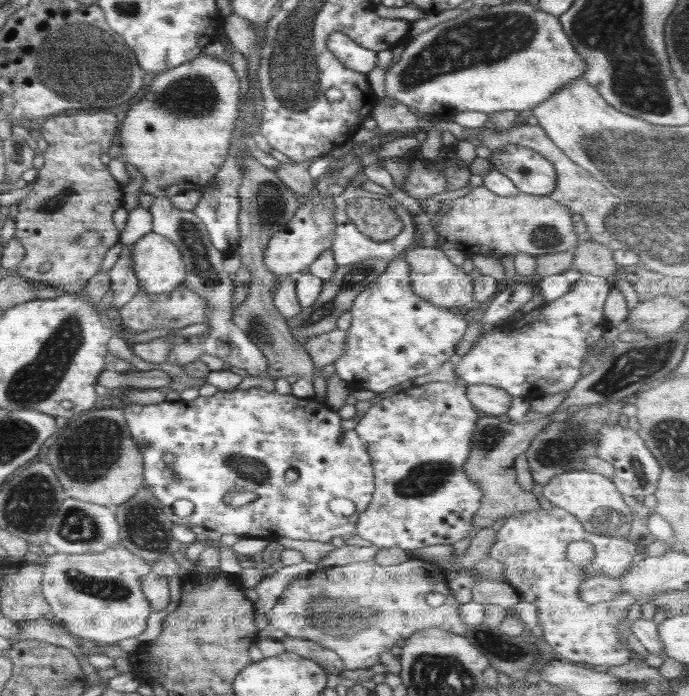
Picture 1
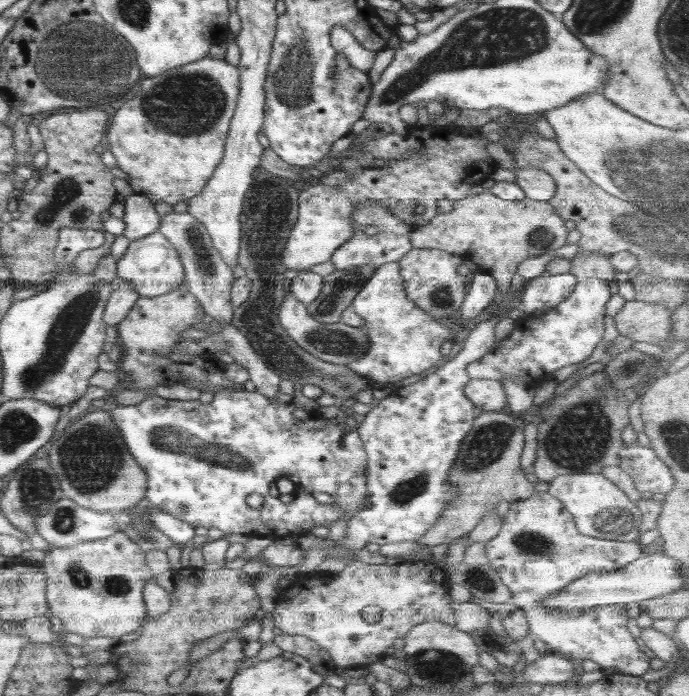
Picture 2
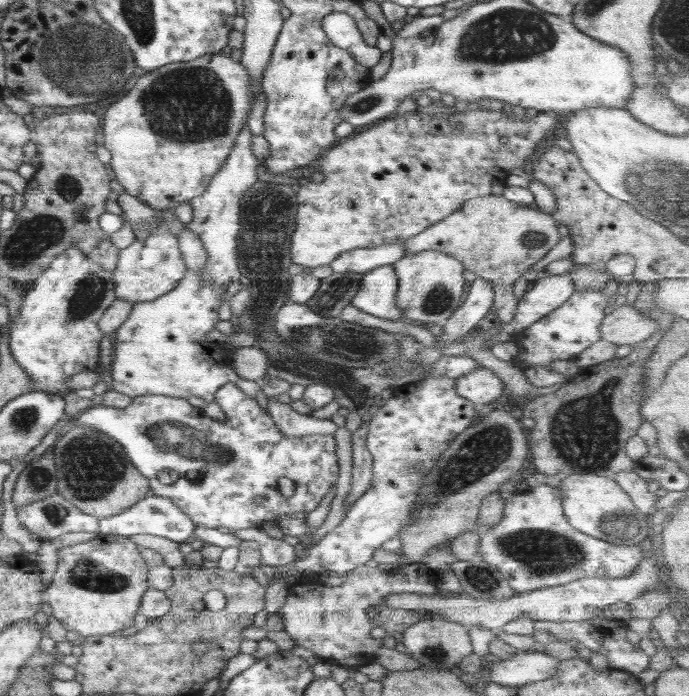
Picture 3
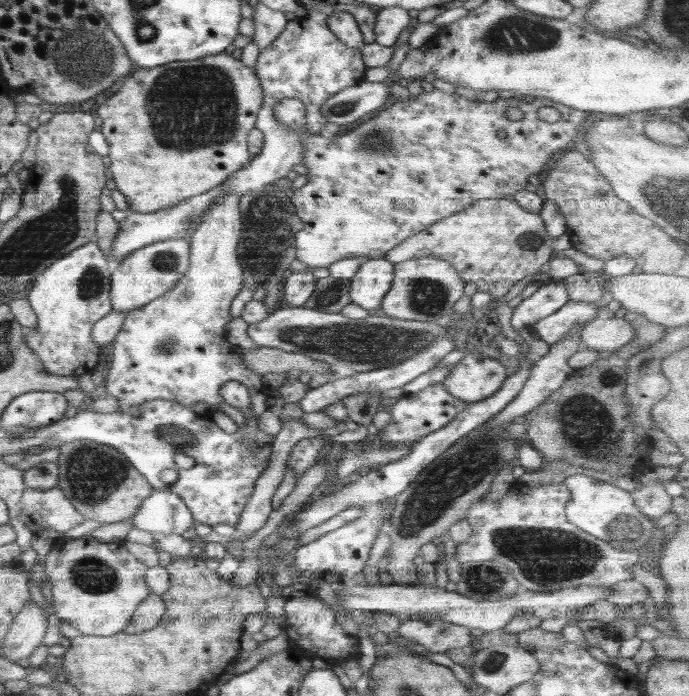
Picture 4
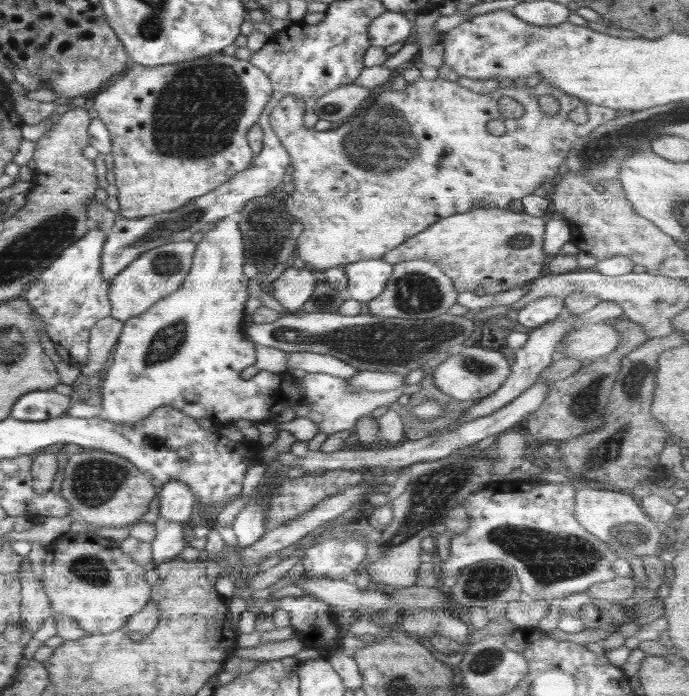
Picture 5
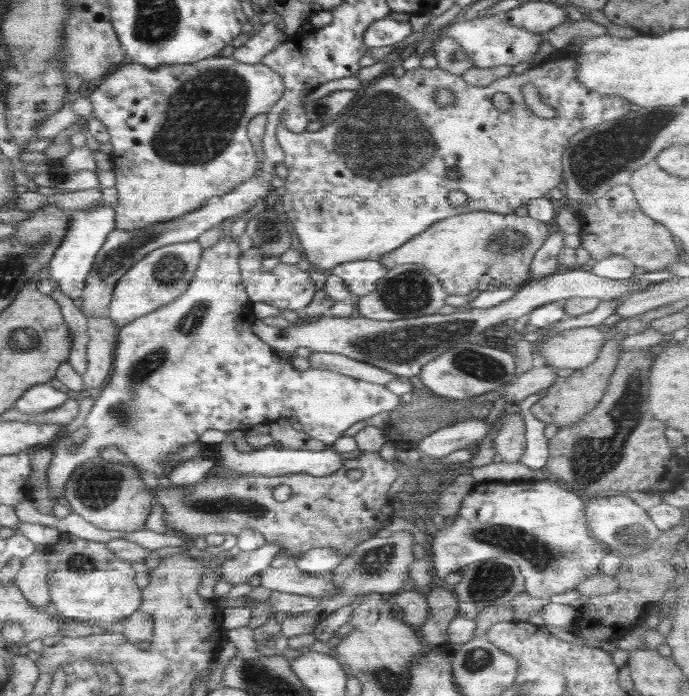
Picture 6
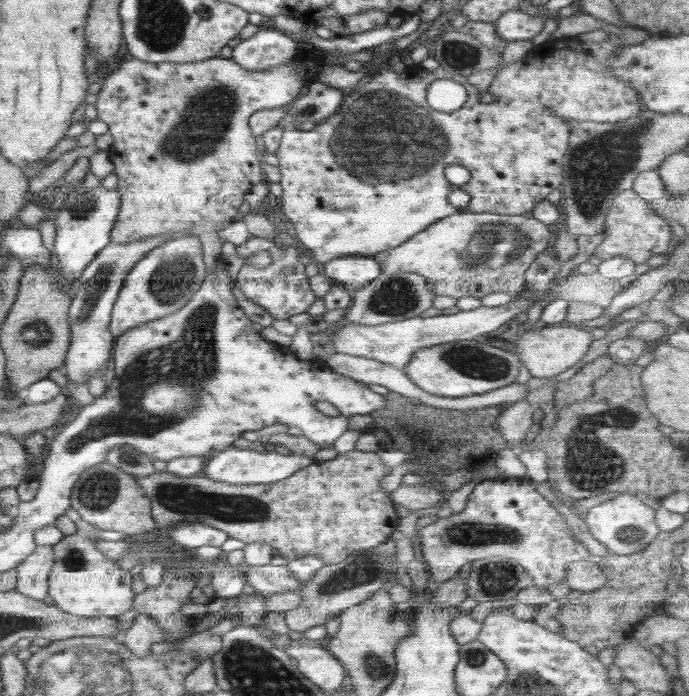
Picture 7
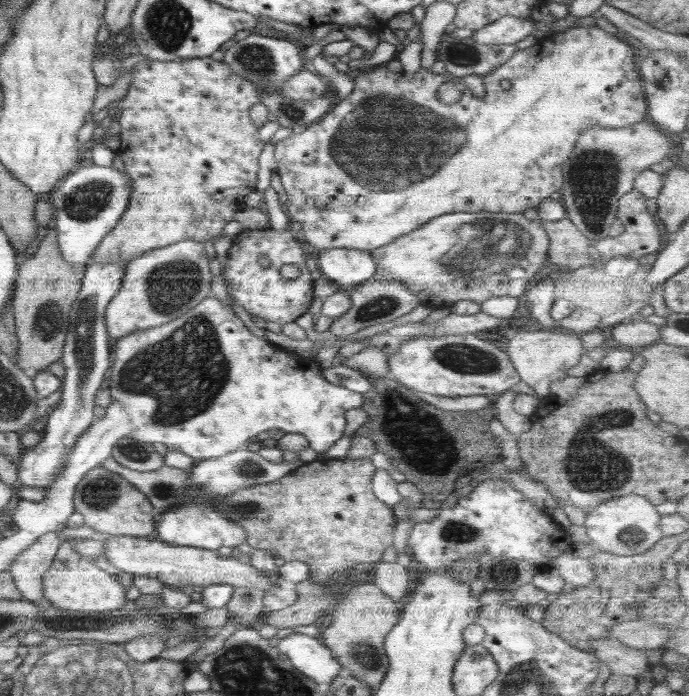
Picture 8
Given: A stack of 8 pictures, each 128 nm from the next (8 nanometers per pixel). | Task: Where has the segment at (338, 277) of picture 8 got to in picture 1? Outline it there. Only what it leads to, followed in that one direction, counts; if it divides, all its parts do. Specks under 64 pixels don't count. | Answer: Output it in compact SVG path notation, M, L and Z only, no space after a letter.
M403 257L389 262L381 276L356 296L349 312L352 320L350 328L347 328L347 345L343 355L333 362L330 370L350 384L352 391L366 389L378 394L417 376L435 372L443 362L456 358L454 347L468 328L467 314L463 311L434 306L412 290L410 265Z

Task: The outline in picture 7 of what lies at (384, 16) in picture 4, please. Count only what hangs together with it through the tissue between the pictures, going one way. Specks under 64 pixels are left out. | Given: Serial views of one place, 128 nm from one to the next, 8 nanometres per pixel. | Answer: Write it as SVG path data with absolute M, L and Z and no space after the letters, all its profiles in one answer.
M417 13L406 15L403 23L396 29L387 24L368 32L348 35L347 37L335 37L334 39L322 39L315 32L315 22L304 23L305 41L310 43L314 50L320 49L323 52L339 52L339 54L352 54L360 50L372 49L375 46L388 43L393 38L398 40L402 36L412 34L417 30L421 20Z

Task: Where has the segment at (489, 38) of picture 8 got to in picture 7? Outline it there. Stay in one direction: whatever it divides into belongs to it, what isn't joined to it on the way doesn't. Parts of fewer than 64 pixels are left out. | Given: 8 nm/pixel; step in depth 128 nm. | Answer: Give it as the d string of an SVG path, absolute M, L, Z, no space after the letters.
M519 9L504 13L493 23L495 32L503 40L526 40L536 36L543 29L547 19L548 16L545 12L542 12L542 16L536 16L528 15Z

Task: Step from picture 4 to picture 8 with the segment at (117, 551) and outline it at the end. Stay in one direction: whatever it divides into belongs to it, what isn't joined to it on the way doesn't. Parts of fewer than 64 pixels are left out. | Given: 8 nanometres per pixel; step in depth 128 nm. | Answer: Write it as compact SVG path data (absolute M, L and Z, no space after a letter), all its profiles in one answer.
M66 540L59 546L53 563L42 577L43 596L50 600L51 606L68 609L70 612L102 614L104 611L116 610L126 604L126 589L120 585L116 575L96 567L95 561L74 552L73 541Z

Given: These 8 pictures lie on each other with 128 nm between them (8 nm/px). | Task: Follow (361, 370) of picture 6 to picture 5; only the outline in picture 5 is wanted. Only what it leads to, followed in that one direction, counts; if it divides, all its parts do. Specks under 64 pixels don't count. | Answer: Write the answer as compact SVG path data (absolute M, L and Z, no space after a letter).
M290 352L287 356L287 368L301 368L307 373L331 374L343 379L352 378L359 373L354 366L350 366L332 355L317 352Z

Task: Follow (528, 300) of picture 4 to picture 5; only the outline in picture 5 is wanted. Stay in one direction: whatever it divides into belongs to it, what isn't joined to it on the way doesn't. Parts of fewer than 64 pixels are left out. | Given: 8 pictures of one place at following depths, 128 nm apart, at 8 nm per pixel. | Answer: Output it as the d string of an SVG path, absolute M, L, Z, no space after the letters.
M543 296L538 300L526 303L518 310L517 321L523 327L538 328L555 320L564 308L564 296Z

